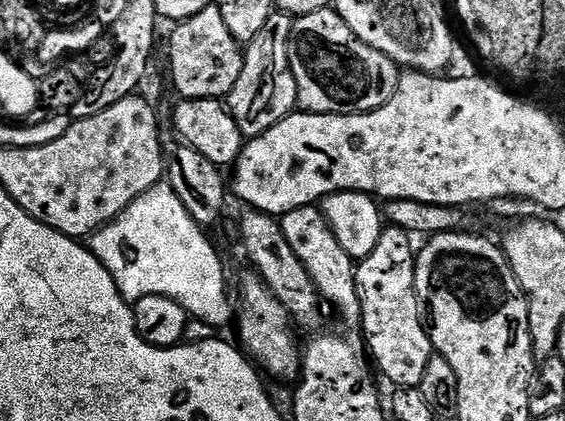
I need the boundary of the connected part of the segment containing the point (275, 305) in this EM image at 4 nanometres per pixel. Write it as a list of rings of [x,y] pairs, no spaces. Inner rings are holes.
[[[247,272],[242,278],[242,283],[236,290],[236,326],[238,322],[238,338],[241,349],[263,371],[267,370],[274,378],[286,382],[297,379],[302,368],[302,356],[300,353],[300,342],[294,339],[294,334],[290,331],[292,319],[286,313],[286,309],[272,296],[268,284],[258,274]]]

